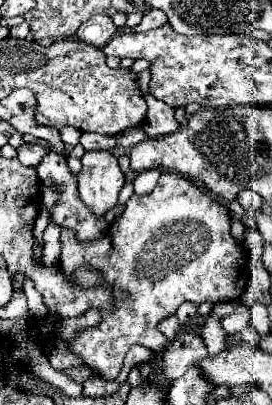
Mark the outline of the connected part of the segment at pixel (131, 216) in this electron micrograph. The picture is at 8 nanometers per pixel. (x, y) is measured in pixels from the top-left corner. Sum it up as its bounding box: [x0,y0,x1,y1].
[59,172,251,380]

